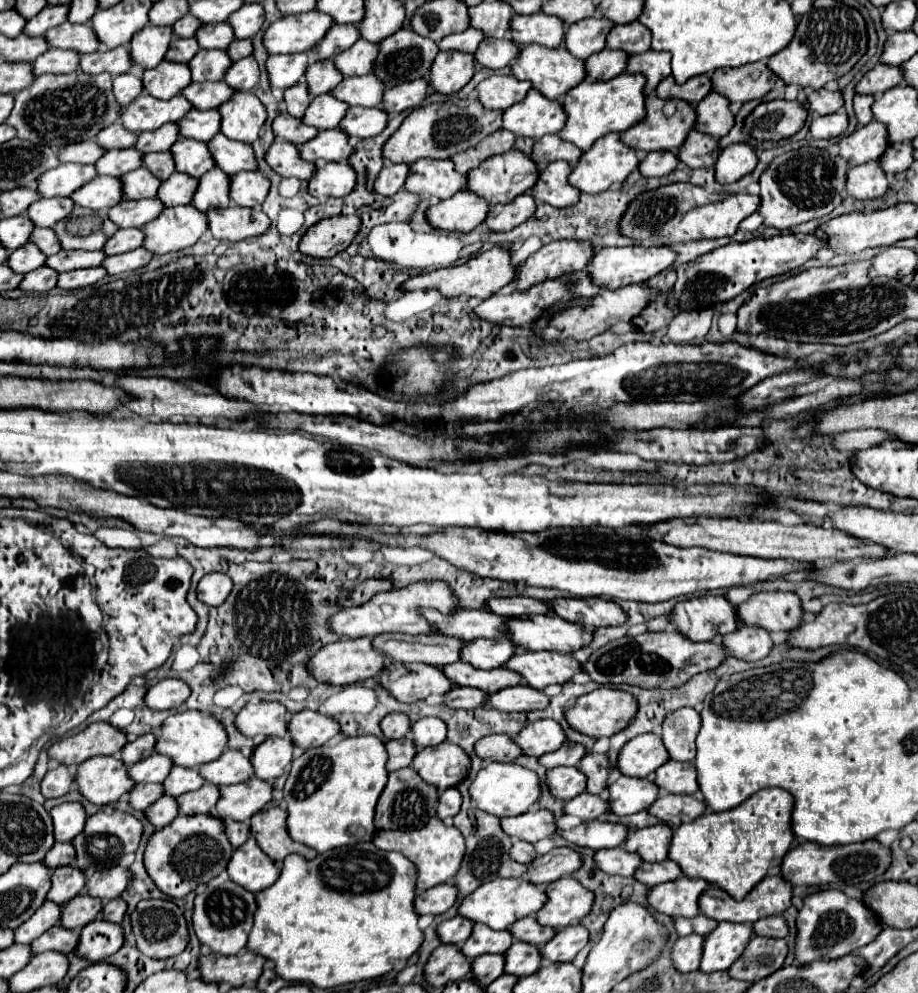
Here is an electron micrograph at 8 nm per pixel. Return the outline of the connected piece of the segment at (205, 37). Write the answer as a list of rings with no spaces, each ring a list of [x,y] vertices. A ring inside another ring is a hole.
[[[219,23],[219,25],[201,25],[201,29],[197,29],[195,33],[195,39],[203,49],[227,49],[227,45],[235,37],[231,33],[231,25]]]

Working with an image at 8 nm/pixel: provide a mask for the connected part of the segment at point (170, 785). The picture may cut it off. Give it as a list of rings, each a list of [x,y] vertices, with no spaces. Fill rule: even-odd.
[[[173,767],[171,773],[167,775],[167,779],[163,781],[163,789],[165,789],[165,795],[177,797],[177,795],[181,795],[181,793],[199,789],[203,783],[205,783],[205,781],[203,781],[203,777],[199,777],[197,771]]]

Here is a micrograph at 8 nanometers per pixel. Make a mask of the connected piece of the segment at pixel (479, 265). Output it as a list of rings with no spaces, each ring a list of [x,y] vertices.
[[[493,247],[489,251],[483,251],[477,257],[471,257],[467,263],[459,267],[447,267],[447,269],[437,269],[425,275],[415,275],[407,279],[401,289],[403,291],[417,291],[417,289],[437,289],[443,297],[477,297],[477,299],[487,299],[493,293],[497,293],[501,287],[513,283],[515,277],[515,265],[511,263],[511,255],[507,249]]]

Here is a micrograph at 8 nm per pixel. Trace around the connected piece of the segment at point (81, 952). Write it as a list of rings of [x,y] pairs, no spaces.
[[[95,919],[81,929],[75,955],[85,957],[91,963],[99,963],[111,953],[117,953],[119,945],[123,945],[121,927],[117,923]]]

